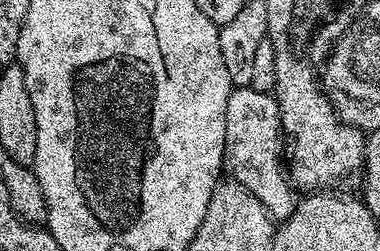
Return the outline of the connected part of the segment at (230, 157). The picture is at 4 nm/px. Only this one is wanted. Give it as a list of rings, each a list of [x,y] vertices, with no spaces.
[[[251,86],[234,87],[228,97],[224,121],[226,148],[222,161],[228,175],[230,171],[229,178],[242,183],[244,189],[264,205],[271,219],[287,219],[297,209],[299,196],[284,166],[282,114],[277,99],[269,91],[258,91]]]

